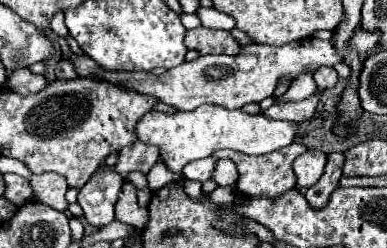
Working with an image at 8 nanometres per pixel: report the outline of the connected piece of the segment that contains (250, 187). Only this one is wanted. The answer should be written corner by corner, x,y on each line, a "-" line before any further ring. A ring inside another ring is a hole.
292,143
285,146
271,154
265,154
265,156
249,156
249,154
239,154
235,150
219,150
215,152
213,156
217,158
229,158
237,164
237,170
239,170
239,180
237,180
237,190
241,194
247,194
247,196
279,196
283,192
287,192
289,188
295,186
295,174
293,174
293,162
295,159
305,153
307,148
299,143

